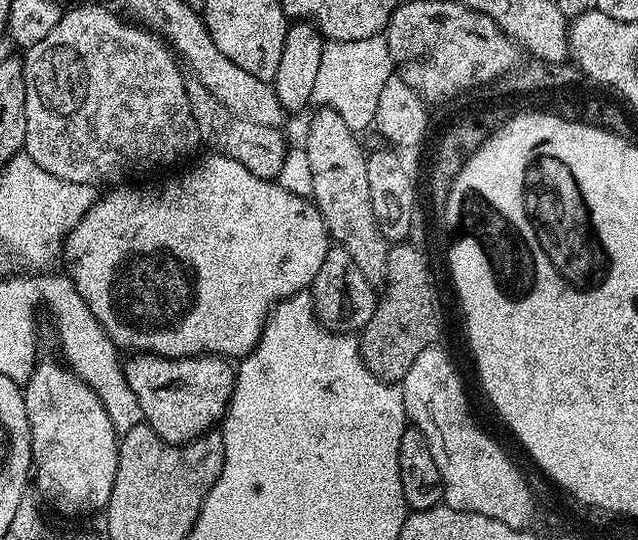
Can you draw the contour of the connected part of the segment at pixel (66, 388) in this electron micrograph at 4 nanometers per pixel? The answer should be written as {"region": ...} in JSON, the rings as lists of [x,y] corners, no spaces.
{"region":[[[61,361],[42,362],[31,369],[24,383],[26,415],[30,428],[30,447],[34,484],[64,514],[84,514],[105,509],[116,478],[118,432],[96,392],[74,375]]]}

